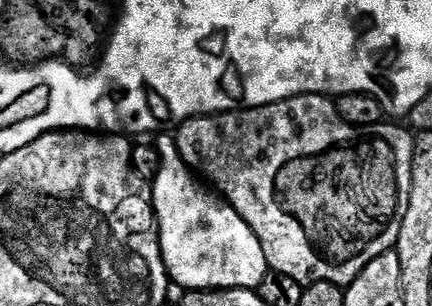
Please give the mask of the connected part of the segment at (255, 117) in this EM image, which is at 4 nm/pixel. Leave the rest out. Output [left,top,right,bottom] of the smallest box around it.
[175,95,415,285]

